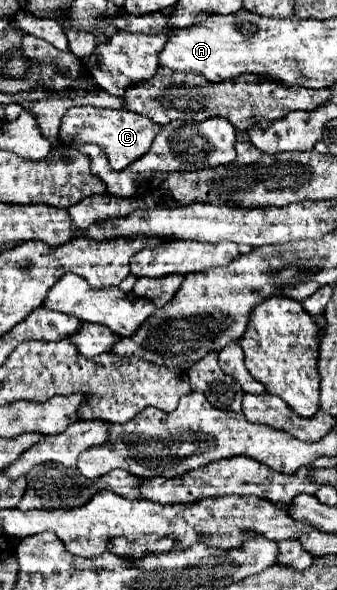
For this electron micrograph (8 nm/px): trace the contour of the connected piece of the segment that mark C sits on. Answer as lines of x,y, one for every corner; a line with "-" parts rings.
74,106
64,114
58,138
62,140
64,146
72,146
72,148
84,142
96,142
106,150
110,166
114,170
122,170
150,150
154,136
158,132
160,132
158,124
152,124
146,116
140,116
126,108
110,110
110,108
94,108
94,106

